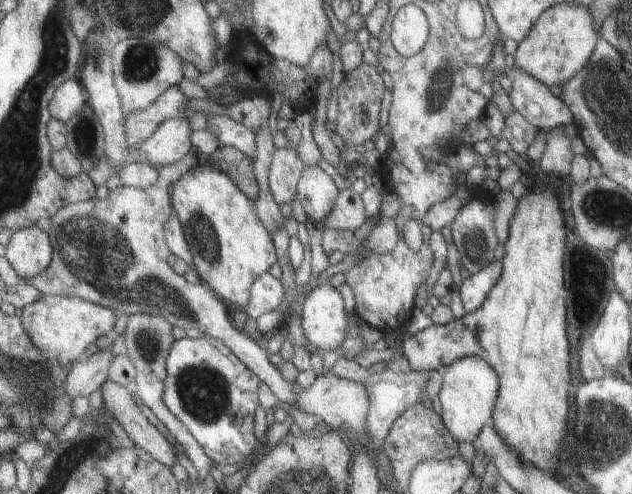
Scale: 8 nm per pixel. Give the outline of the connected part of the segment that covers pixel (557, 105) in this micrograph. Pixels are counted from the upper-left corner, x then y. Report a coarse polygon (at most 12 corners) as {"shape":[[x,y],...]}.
{"shape":[[513,65],[510,109],[544,131],[573,124],[549,88]]}

